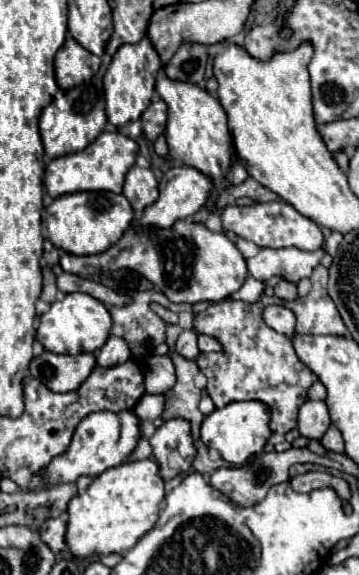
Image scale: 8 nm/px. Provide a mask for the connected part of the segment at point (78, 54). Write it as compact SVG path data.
M72 36L66 38L64 46L58 50L54 58L56 82L62 90L90 82L98 68L100 58L94 56L92 52L86 52L86 48L82 48Z

